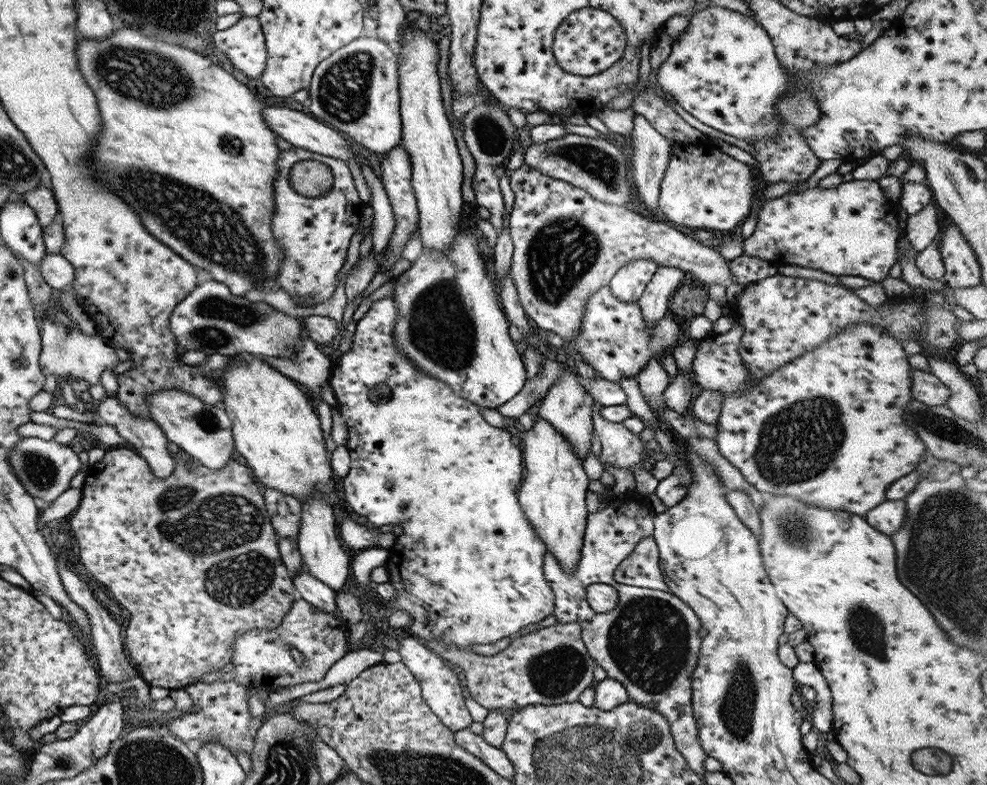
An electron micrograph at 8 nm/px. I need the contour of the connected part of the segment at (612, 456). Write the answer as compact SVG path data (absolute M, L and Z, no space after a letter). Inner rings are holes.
M597 402L591 405L591 420L593 422L593 434L599 438L601 444L601 452L598 456L599 462L602 465L612 465L618 468L626 468L629 470L630 466L640 466L641 460L649 457L646 450L653 448L650 443L641 442L637 434L631 434L621 423L612 423L603 419L599 410L602 406Z

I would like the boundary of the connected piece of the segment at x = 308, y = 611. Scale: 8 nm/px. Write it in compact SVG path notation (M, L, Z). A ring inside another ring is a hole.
M297 598L275 630L253 629L235 638L230 655L231 674L237 684L252 689L277 691L279 687L314 683L321 680L329 667L345 654L347 622L338 616L321 613L305 600ZM288 649L296 649L305 660L297 664Z

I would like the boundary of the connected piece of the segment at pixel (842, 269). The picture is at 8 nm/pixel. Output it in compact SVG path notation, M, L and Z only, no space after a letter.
M851 180L833 188L813 187L801 192L785 193L767 199L757 212L754 232L742 240L743 254L749 258L767 260L772 264L794 264L803 268L821 270L835 276L861 276L871 281L880 281L888 276L889 268L896 263L897 212L893 204L883 198L877 181Z

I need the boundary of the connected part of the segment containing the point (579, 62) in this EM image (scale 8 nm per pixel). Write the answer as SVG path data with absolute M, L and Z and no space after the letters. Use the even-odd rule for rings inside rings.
M582 8L571 11L557 25L553 33L551 52L561 70L588 78L607 70L623 56L627 44L625 37L621 24L611 14L597 8Z

